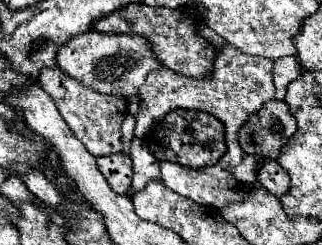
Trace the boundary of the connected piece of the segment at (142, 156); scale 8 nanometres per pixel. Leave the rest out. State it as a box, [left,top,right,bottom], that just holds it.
[129,137,159,191]

